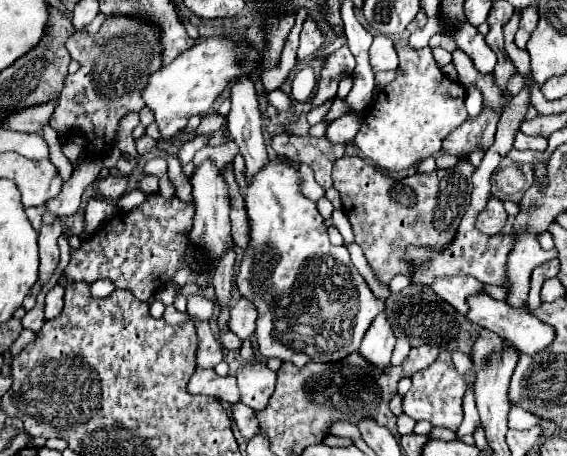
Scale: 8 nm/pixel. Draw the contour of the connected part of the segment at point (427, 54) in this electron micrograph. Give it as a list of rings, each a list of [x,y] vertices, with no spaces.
[[[405,37],[395,41],[401,75],[377,93],[377,101],[369,107],[353,145],[385,171],[401,171],[415,167],[423,159],[441,149],[443,139],[465,119],[463,85],[447,79],[437,67],[431,49],[413,49]]]

